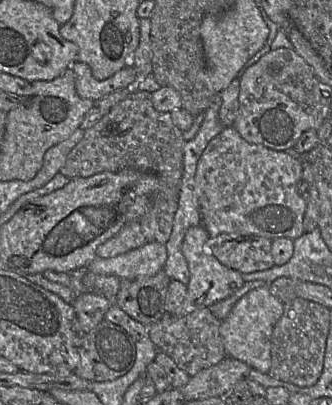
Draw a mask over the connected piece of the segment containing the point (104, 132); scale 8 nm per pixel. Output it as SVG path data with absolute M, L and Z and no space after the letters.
M148 91L131 92L98 123L85 130L83 138L70 151L59 173L74 179L105 171L135 170L155 174L159 180L148 211L98 246L98 257L110 258L150 242L165 244L168 241L178 208L184 143L183 132L173 123L171 113L157 111L152 103L152 93Z

